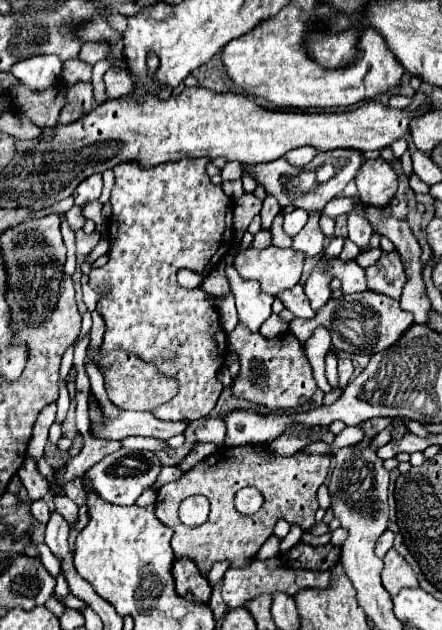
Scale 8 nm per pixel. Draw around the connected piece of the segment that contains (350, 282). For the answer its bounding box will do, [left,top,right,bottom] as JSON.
[327,261,367,293]

